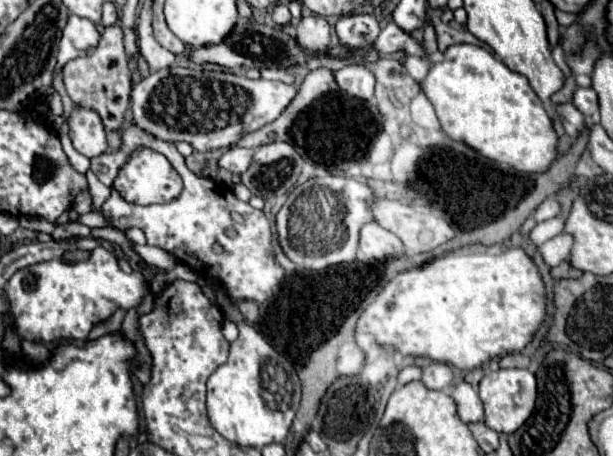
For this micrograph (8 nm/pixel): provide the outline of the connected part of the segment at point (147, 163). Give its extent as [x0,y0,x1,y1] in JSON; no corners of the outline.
[112,147,184,205]

